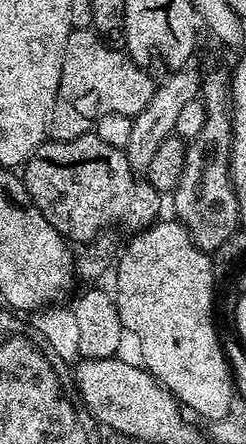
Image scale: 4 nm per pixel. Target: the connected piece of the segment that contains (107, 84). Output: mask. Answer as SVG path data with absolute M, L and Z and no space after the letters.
M93 28L71 29L62 56L58 94L50 112L49 140L71 141L82 137L104 115L115 113L134 118L153 97L156 88L153 79L147 70L138 68L129 53L104 44Z

